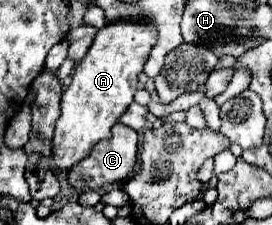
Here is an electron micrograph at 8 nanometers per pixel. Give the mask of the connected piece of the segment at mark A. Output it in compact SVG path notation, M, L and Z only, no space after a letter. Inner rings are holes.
M115 22L99 28L89 52L83 60L77 62L73 72L73 82L65 88L61 98L61 116L55 126L55 138L53 138L53 162L59 170L69 170L77 162L81 162L91 148L99 140L107 140L111 136L111 128L117 124L119 116L129 108L133 102L133 94L137 92L137 76L143 72L143 64L149 56L149 50L155 42L155 30L153 26L141 26L137 22Z

